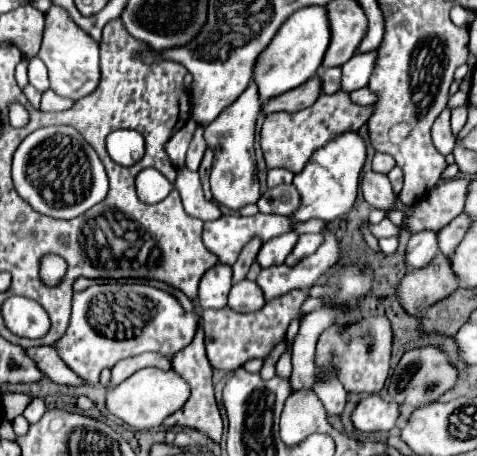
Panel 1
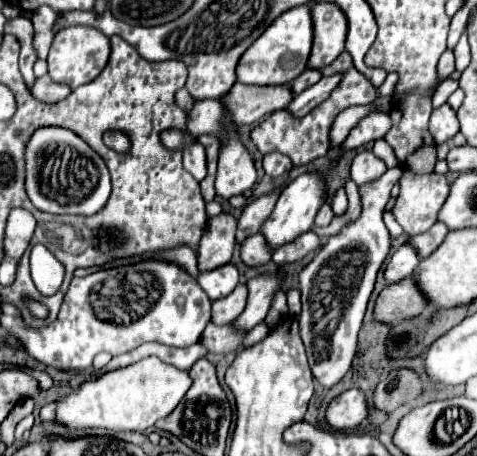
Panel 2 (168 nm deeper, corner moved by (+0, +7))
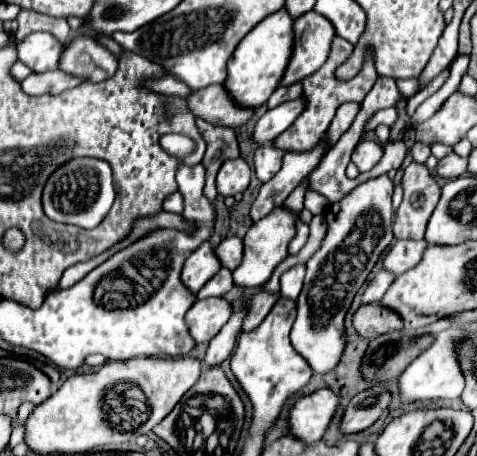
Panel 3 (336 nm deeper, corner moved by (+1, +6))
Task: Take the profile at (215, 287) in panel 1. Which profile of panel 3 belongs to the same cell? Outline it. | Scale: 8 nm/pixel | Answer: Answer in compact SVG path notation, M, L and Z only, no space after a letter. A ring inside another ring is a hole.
M222 268L214 278L210 278L198 292L198 298L210 298L210 296L224 296L232 288L232 272L228 268Z

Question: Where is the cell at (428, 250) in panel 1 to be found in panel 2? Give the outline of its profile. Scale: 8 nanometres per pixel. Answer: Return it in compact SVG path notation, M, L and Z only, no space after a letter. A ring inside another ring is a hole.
M407 243L401 245L393 253L393 257L389 259L389 263L385 267L385 281L387 281L387 285L389 283L399 283L399 281L411 277L413 271L417 269L417 265L419 265L419 257L417 257L415 249L411 245L407 245Z

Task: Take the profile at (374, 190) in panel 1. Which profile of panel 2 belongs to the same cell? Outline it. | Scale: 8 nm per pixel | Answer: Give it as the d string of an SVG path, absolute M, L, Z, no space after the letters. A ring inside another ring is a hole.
M365 149L365 151L359 151L351 163L351 179L357 183L357 185L363 185L367 181L373 181L377 179L381 173L385 173L387 167L385 163L373 155L373 151Z

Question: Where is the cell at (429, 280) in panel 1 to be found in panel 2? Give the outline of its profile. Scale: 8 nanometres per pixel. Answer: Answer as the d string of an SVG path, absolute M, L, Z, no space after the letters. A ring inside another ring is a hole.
M409 277L405 281L387 285L379 293L373 309L373 321L397 325L399 321L421 315L425 309L427 309L427 299L415 287L415 281Z

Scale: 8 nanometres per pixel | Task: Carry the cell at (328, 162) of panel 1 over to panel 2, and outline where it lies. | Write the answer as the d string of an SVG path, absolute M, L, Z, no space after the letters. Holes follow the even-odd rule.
M311 173L311 175L299 175L297 179L293 179L279 195L273 213L267 217L267 221L261 225L259 233L265 237L265 243L269 249L279 249L291 241L295 241L295 237L303 235L305 231L311 229L313 219L319 211L319 207L323 205L323 193L327 191L327 181L323 177L323 173Z

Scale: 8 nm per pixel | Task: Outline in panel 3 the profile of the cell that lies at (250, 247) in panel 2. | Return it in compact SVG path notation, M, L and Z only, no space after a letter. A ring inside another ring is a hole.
M232 236L232 238L222 240L222 244L214 248L214 252L218 254L222 266L226 266L226 268L230 268L230 270L236 270L236 268L242 264L244 242L242 242L242 238Z

